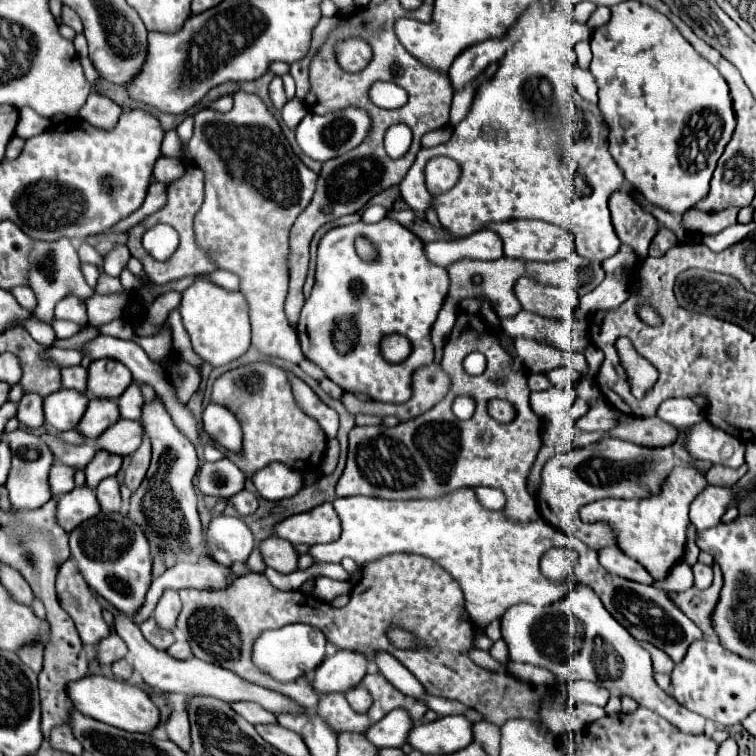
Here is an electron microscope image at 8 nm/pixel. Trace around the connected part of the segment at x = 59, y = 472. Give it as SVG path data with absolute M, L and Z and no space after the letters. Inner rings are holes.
M54 463L48 477L52 495L64 495L74 489L74 469L62 463Z

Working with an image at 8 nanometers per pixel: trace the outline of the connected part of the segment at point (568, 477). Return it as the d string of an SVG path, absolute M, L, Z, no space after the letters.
M604 437L598 443L592 443L592 445L586 445L586 447L574 447L570 451L562 453L562 455L556 455L544 465L540 489L538 489L538 495L536 495L538 511L540 511L542 519L546 519L550 525L554 525L556 529L562 529L566 535L570 535L574 539L580 539L582 543L588 543L590 549L615 546L616 539L607 525L604 525L604 523L585 524L580 520L580 507L586 505L586 503L598 501L598 499L606 499L606 497L614 497L614 499L650 497L650 495L660 491L660 483L664 481L666 473L675 466L694 467L692 465L692 455L688 455L688 451L684 449L680 439L672 447L646 449L646 447L638 447L634 443L626 443L626 441L620 441L620 439L614 439L614 437Z

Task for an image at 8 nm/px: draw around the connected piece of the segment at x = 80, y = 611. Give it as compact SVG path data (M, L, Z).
M74 561L62 563L56 577L56 595L60 607L72 617L82 643L96 645L104 637L108 637L110 627L102 619L102 609L98 601L92 597L90 587L80 575Z

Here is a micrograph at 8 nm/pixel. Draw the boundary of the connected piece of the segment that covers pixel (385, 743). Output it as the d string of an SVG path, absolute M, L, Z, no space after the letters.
M394 709L382 721L370 725L366 729L366 737L378 749L382 749L382 747L400 747L406 741L406 735L412 729L412 725L414 723L408 717L408 713L404 713L404 709Z

